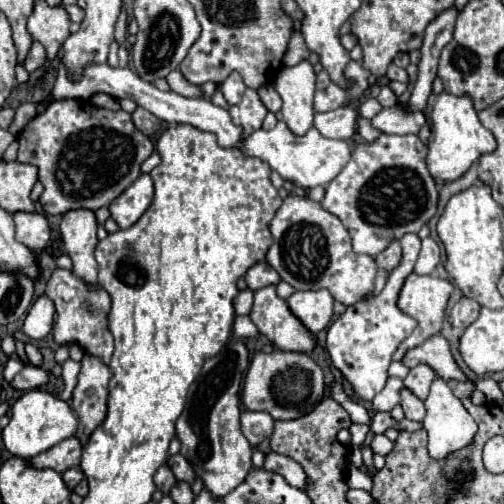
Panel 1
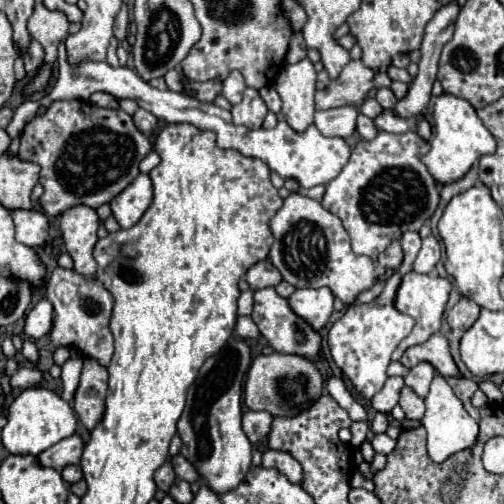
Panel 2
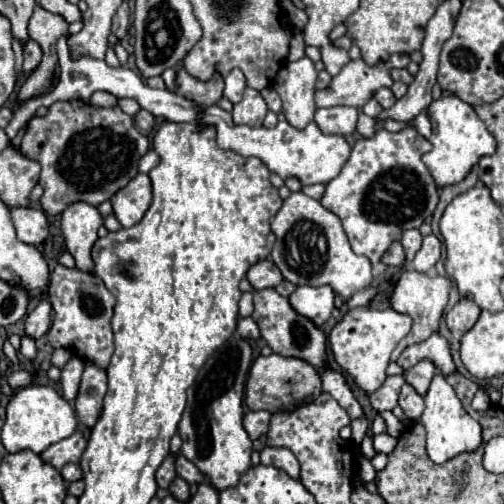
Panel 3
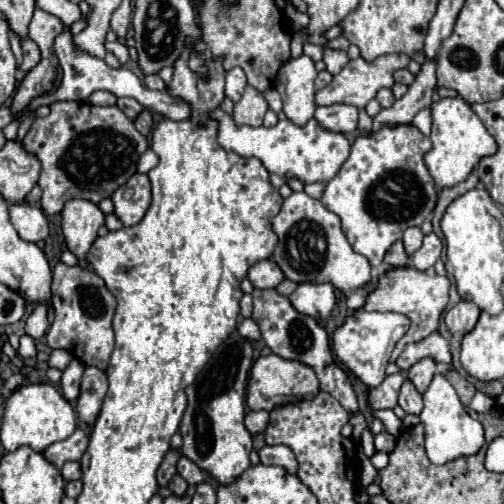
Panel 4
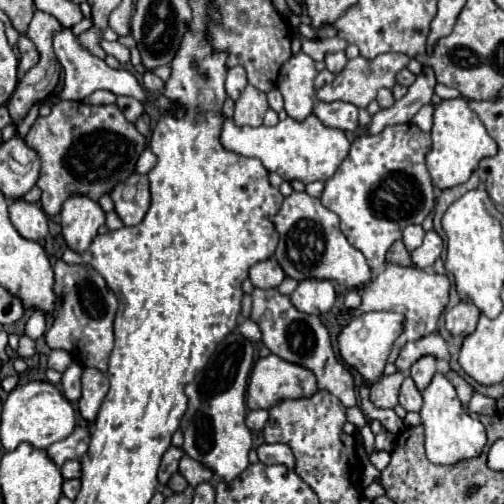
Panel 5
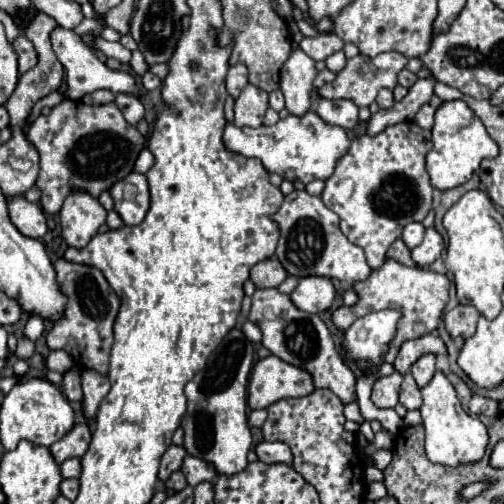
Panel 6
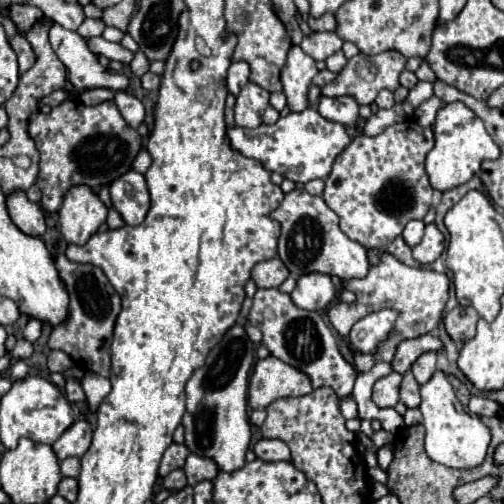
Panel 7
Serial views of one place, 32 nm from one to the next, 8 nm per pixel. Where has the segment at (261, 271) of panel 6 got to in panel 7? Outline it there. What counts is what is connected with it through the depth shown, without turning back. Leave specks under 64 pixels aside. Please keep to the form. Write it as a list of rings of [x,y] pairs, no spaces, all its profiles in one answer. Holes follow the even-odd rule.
[[[278,256],[258,262],[252,268],[252,280],[256,282],[258,288],[278,288],[288,276],[290,270],[284,266],[284,262]]]

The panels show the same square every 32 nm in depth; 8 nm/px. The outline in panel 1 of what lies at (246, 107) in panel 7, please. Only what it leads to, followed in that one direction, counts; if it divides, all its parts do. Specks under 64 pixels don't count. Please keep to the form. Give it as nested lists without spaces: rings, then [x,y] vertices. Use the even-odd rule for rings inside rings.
[[[246,88],[242,102],[236,104],[236,106],[232,106],[230,114],[232,114],[234,124],[242,126],[244,132],[250,134],[250,132],[254,132],[254,130],[258,130],[262,126],[264,116],[268,114],[268,110],[262,104],[258,92],[252,90],[252,88]]]

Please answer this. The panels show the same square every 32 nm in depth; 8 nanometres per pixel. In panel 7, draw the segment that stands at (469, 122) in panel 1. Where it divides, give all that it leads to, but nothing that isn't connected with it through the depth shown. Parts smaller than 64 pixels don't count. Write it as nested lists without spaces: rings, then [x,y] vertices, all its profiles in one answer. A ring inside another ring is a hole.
[[[462,102],[446,104],[440,108],[434,122],[434,140],[436,144],[426,156],[426,172],[430,176],[432,188],[440,192],[468,182],[480,170],[484,160],[494,160],[500,156],[498,146],[484,128],[484,122]]]

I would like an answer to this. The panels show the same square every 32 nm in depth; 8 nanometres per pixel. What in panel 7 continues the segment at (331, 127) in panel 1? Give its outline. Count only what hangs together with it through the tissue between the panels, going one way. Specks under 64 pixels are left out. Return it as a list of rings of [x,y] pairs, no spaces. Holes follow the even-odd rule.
[[[324,96],[318,102],[318,112],[332,122],[352,126],[358,120],[358,102],[352,96],[336,96],[336,98]]]

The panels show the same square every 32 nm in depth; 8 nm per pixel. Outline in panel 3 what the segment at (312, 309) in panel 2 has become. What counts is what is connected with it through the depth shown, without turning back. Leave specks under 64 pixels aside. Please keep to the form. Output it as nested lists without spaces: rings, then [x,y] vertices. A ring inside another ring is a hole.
[[[298,286],[290,296],[292,308],[322,326],[334,310],[334,290],[330,286]]]

